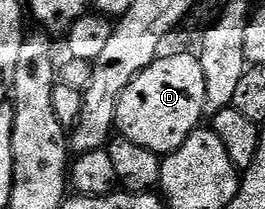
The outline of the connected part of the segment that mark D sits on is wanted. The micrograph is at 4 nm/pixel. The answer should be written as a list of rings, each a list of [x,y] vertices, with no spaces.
[[[180,52],[177,56],[161,55],[156,61],[144,68],[126,86],[126,90],[116,101],[116,123],[119,135],[125,140],[134,142],[146,150],[157,154],[167,154],[178,150],[182,142],[190,138],[190,134],[201,127],[203,116],[206,116],[208,94],[206,90],[206,74],[202,68],[199,55]]]

